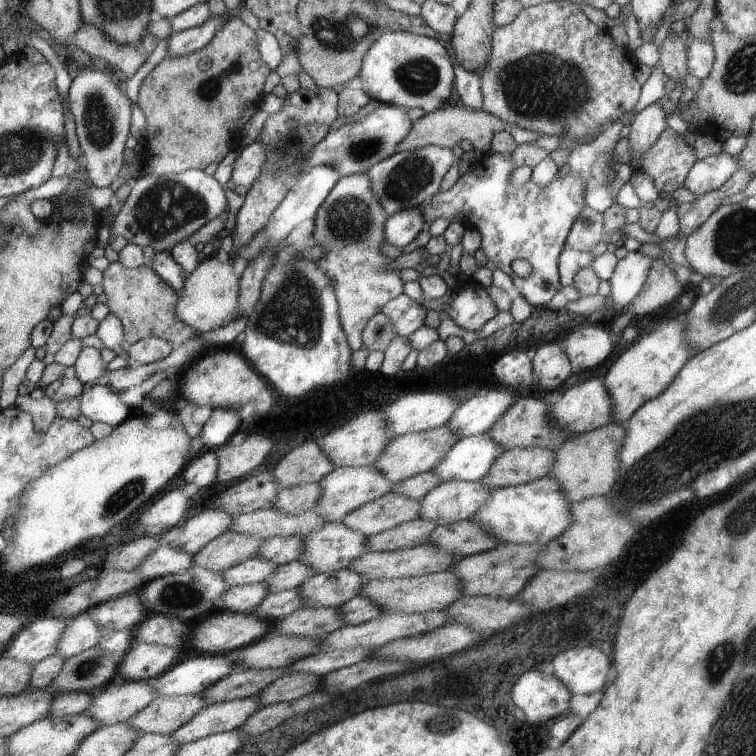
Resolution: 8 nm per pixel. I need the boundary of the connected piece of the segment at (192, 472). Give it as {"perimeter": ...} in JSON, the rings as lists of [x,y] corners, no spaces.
{"perimeter":[[[202,450],[194,457],[192,462],[186,466],[178,478],[174,480],[176,486],[178,482],[186,482],[186,484],[196,484],[199,489],[206,488],[214,482],[218,468],[218,457],[214,450]]]}

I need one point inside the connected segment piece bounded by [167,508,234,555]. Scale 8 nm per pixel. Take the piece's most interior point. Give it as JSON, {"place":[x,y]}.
{"place":[196,532]}

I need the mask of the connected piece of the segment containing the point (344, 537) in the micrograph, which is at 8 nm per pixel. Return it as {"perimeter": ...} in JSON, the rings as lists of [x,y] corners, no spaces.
{"perimeter":[[[325,521],[320,528],[308,533],[303,538],[302,550],[296,560],[309,566],[315,573],[346,569],[350,563],[354,562],[355,558],[361,557],[368,552],[365,545],[366,539],[365,534],[352,530],[344,523]]]}

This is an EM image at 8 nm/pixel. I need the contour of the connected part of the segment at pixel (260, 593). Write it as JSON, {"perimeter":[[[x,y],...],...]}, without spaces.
{"perimeter":[[[262,583],[238,585],[222,593],[221,601],[226,611],[252,613],[269,594],[269,588]]]}

